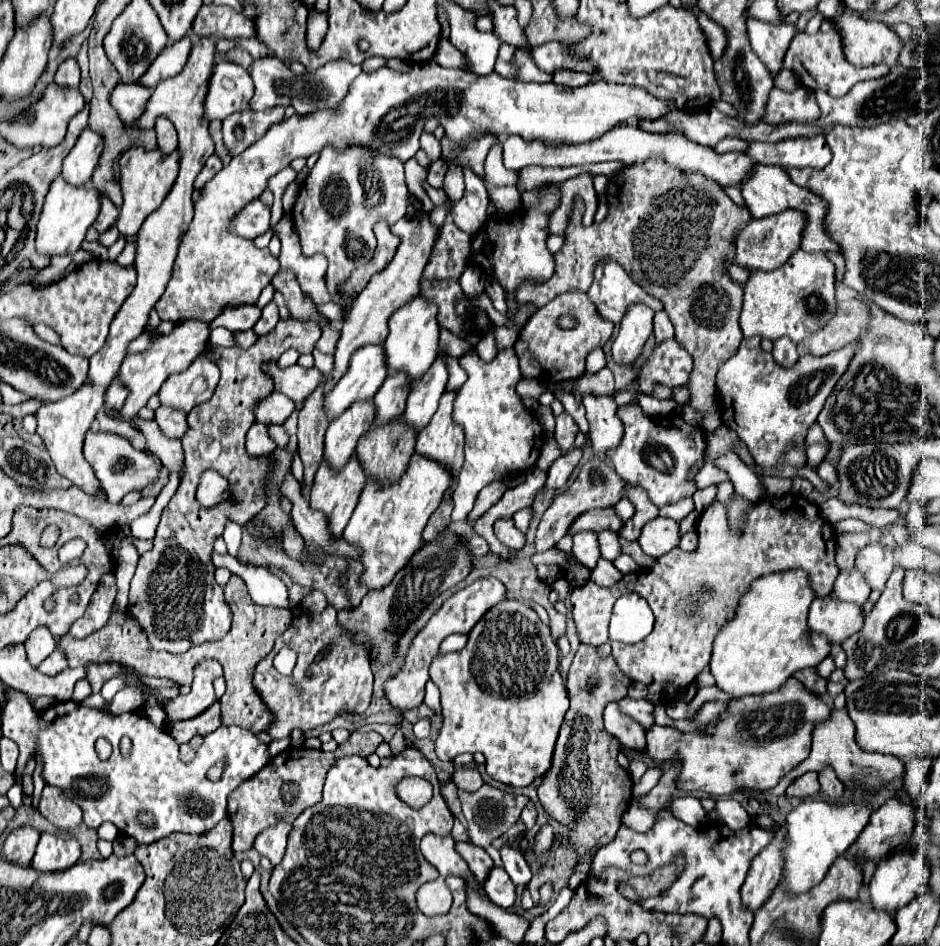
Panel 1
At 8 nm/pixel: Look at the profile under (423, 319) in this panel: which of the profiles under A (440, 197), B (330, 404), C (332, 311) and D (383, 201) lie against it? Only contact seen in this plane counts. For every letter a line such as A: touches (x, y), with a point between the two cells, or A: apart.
A: apart
B: touches (384, 359)
C: apart
D: apart

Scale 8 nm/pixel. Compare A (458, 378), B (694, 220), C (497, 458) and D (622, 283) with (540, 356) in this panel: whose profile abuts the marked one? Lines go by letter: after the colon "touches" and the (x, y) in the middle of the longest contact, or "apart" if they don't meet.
A: apart
B: touches (562, 293)
C: touches (519, 362)
D: touches (597, 310)

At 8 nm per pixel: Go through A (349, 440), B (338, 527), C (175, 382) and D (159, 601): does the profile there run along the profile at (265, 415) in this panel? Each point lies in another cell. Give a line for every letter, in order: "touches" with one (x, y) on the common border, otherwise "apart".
A: apart
B: apart
C: apart
D: touches (259, 400)

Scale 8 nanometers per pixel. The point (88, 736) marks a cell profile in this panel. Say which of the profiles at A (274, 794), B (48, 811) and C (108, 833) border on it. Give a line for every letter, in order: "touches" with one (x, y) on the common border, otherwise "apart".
A: touches (244, 781)
B: touches (68, 797)
C: touches (113, 823)

